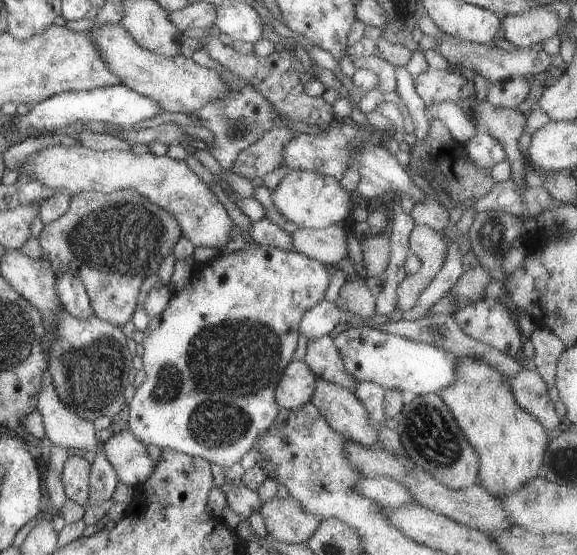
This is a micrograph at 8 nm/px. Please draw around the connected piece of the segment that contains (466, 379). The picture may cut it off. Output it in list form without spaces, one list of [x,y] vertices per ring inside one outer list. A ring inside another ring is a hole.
[[[457,358],[452,384],[437,390],[455,418],[465,439],[478,457],[477,483],[493,497],[519,489],[537,475],[544,447],[548,444],[543,426],[514,400],[508,378],[483,360]]]

